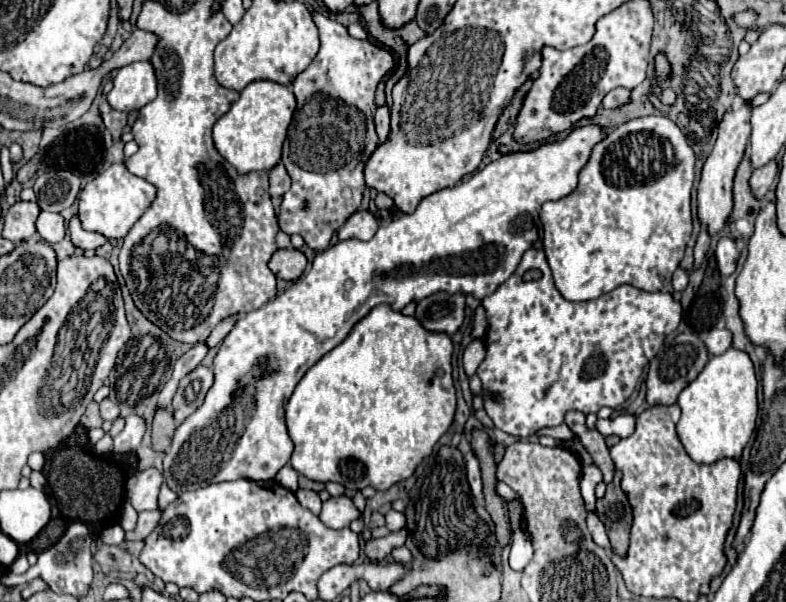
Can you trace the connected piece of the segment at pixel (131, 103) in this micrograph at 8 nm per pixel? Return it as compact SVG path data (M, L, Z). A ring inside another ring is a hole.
M133 62L117 70L113 88L107 94L111 108L115 110L139 110L157 96L157 78L149 62Z

